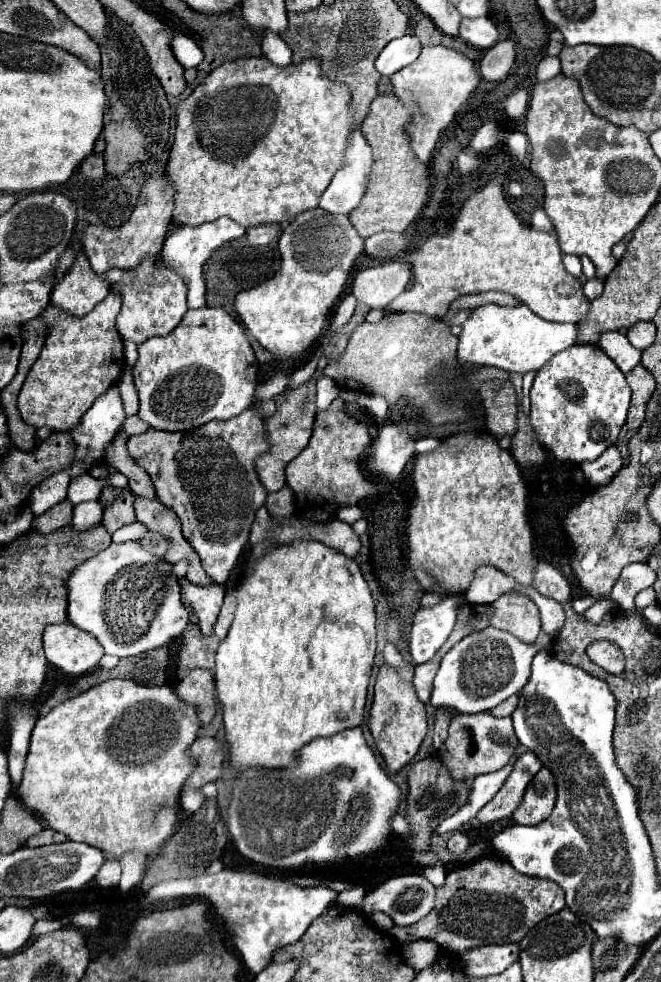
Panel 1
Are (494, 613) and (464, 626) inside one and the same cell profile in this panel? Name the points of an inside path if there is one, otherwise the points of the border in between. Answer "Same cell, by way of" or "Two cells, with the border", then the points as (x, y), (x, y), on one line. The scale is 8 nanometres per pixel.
Same cell, by way of (479, 617)

